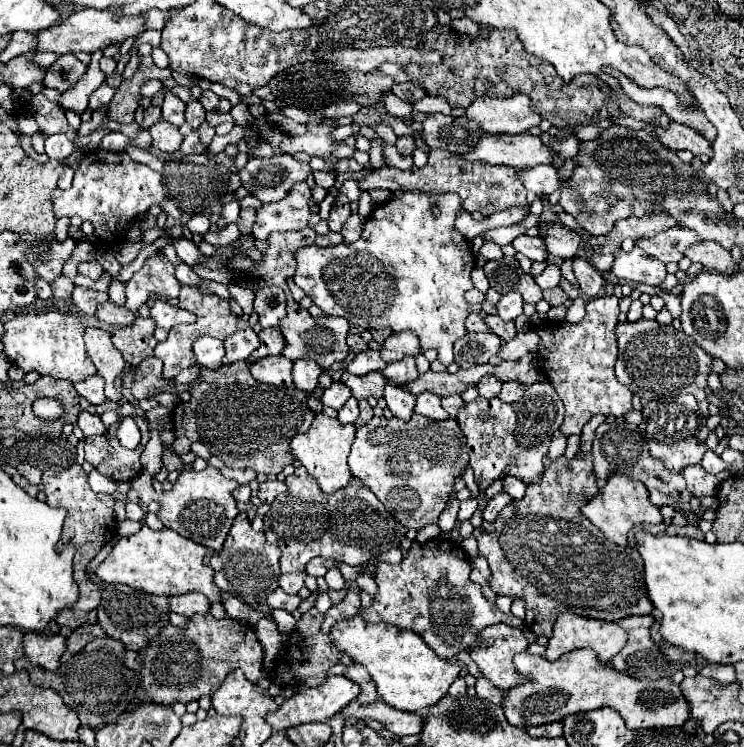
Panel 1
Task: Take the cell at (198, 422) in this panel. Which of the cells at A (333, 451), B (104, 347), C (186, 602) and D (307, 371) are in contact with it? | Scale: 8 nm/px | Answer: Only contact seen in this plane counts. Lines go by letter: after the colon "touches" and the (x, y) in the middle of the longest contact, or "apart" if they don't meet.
A: touches (297, 435)
B: apart
C: apart
D: touches (300, 389)

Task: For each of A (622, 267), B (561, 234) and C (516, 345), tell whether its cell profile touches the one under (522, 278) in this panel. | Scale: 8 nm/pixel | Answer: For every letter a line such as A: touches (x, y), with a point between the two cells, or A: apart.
A: apart
B: apart
C: apart

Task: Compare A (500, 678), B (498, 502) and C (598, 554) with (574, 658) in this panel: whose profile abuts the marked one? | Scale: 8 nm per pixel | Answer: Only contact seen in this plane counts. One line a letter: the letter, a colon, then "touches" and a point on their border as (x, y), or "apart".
A: touches (518, 671)
B: apart
C: apart

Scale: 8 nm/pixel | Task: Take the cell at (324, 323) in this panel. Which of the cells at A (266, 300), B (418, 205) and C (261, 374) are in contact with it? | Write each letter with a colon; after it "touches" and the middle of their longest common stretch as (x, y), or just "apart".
A: touches (283, 315)
B: touches (339, 316)
C: touches (286, 357)

